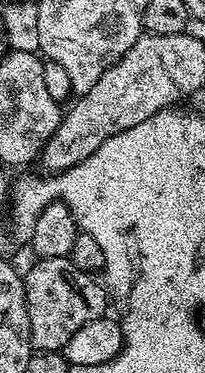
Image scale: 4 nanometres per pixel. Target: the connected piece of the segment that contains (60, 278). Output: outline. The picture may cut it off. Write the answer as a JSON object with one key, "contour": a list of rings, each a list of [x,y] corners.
{"contour":[[[46,257],[34,260],[29,270],[24,270],[25,302],[29,316],[29,338],[34,350],[42,353],[55,353],[64,350],[67,339],[91,323],[91,319],[106,316],[105,293],[107,289],[101,285],[92,273],[84,273],[69,257]]]}

